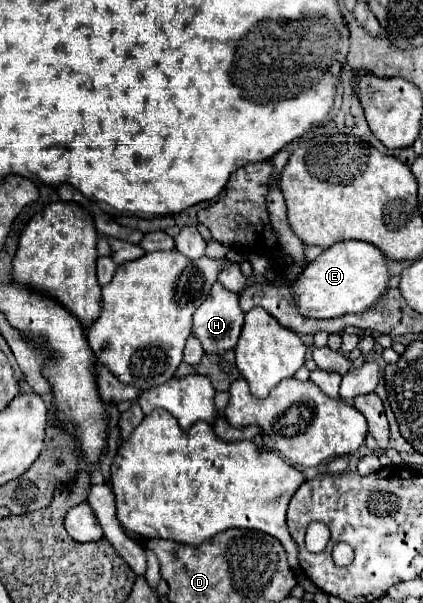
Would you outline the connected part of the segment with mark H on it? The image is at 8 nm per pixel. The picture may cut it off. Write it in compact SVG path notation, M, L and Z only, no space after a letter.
M215 282L211 294L193 314L193 336L199 338L205 352L233 350L243 328L243 316L237 294Z

